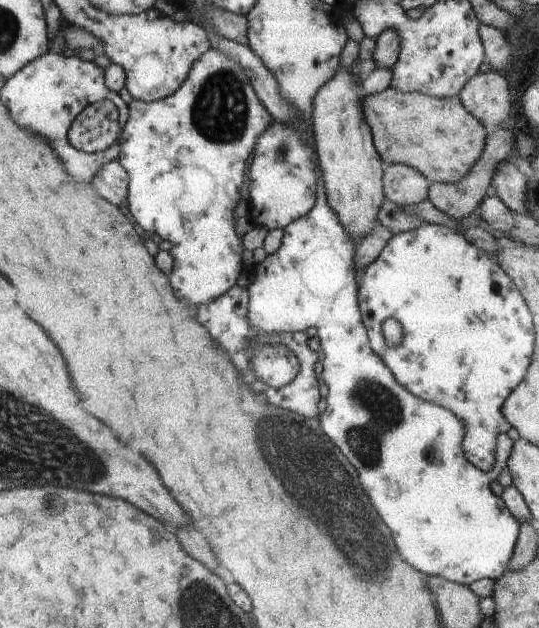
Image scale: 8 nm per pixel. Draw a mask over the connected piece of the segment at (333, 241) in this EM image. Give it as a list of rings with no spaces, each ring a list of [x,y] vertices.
[[[199,19],[197,23],[200,27],[206,30],[211,49],[215,49],[220,53],[223,53],[227,58],[233,61],[239,61],[242,71],[245,73],[249,84],[253,87],[257,98],[263,103],[263,106],[269,111],[270,116],[275,121],[287,123],[293,121],[298,124],[298,127],[305,129],[304,133],[304,146],[311,152],[311,160],[316,162],[316,203],[315,206],[300,219],[287,225],[284,229],[284,236],[282,239],[282,244],[279,249],[260,262],[253,265],[250,270],[250,280],[246,285],[248,290],[248,307],[247,307],[247,320],[248,325],[252,328],[255,333],[266,333],[267,335],[272,335],[273,333],[300,333],[305,332],[307,328],[317,328],[319,332],[319,338],[321,345],[325,351],[325,357],[323,360],[323,370],[321,379],[327,384],[328,395],[326,396],[327,406],[325,406],[325,411],[319,416],[319,422],[323,432],[329,436],[329,440],[343,452],[343,456],[353,464],[353,468],[359,472],[359,480],[363,484],[363,490],[367,492],[369,500],[373,502],[377,514],[383,518],[383,522],[387,524],[387,528],[391,530],[393,534],[393,540],[397,544],[397,550],[399,550],[399,556],[401,560],[405,560],[407,564],[411,564],[413,568],[425,572],[425,576],[441,577],[448,581],[453,581],[454,583],[459,583],[462,585],[470,585],[473,581],[479,579],[493,579],[496,581],[501,578],[508,570],[508,562],[512,557],[516,540],[518,539],[518,534],[520,533],[520,525],[518,520],[507,510],[506,504],[503,502],[501,497],[493,494],[491,490],[491,482],[497,481],[497,476],[505,470],[508,466],[508,460],[510,457],[510,452],[512,449],[513,441],[507,435],[507,433],[499,433],[496,439],[496,456],[497,459],[493,468],[489,472],[483,472],[479,470],[476,466],[473,466],[463,454],[462,451],[462,438],[466,431],[464,430],[464,423],[462,423],[457,416],[455,416],[450,410],[443,408],[442,406],[433,404],[432,402],[421,400],[413,394],[409,394],[405,390],[401,383],[397,382],[397,379],[393,376],[393,373],[389,370],[389,367],[379,358],[376,352],[373,352],[371,348],[367,329],[361,320],[361,313],[357,298],[358,289],[355,282],[355,269],[353,264],[353,257],[355,252],[356,244],[350,239],[347,231],[341,226],[338,221],[337,215],[333,212],[333,209],[327,204],[324,181],[322,180],[322,171],[320,170],[320,165],[318,164],[318,155],[316,154],[316,149],[314,148],[314,138],[312,137],[312,128],[303,127],[300,122],[301,118],[296,109],[293,109],[290,105],[287,105],[285,101],[281,100],[281,96],[278,93],[278,86],[275,77],[269,72],[269,69],[257,58],[257,55],[247,46],[247,44],[239,43],[237,41],[222,37],[214,31],[213,25],[211,23],[206,23],[203,19]]]

